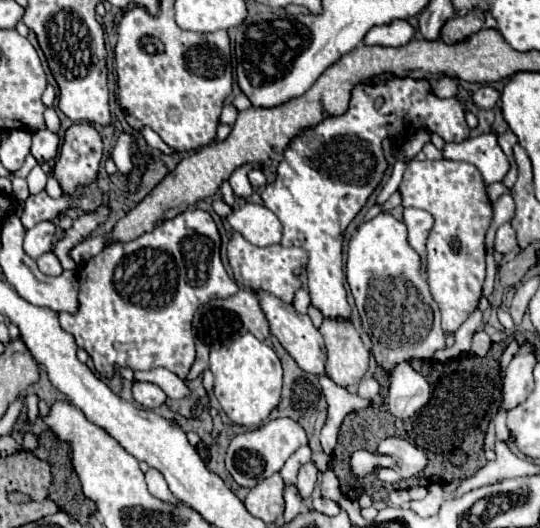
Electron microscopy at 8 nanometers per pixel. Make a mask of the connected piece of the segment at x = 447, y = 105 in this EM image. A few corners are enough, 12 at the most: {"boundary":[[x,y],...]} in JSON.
{"boundary":[[376,77],[298,135],[262,191],[308,253],[326,319],[352,319],[342,233],[382,181],[382,145],[470,129],[428,81]]}

